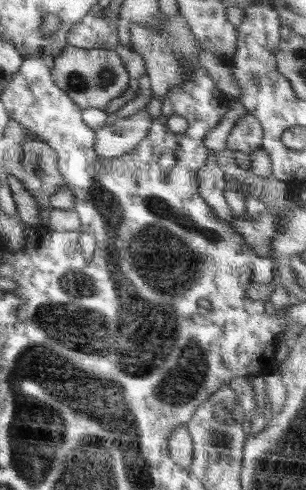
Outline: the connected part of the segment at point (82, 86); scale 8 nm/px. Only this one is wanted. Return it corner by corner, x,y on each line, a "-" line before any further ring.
69,45
55,57
50,75
82,110
88,107
103,109
112,99
119,97
129,88
130,79
115,50
85,50

